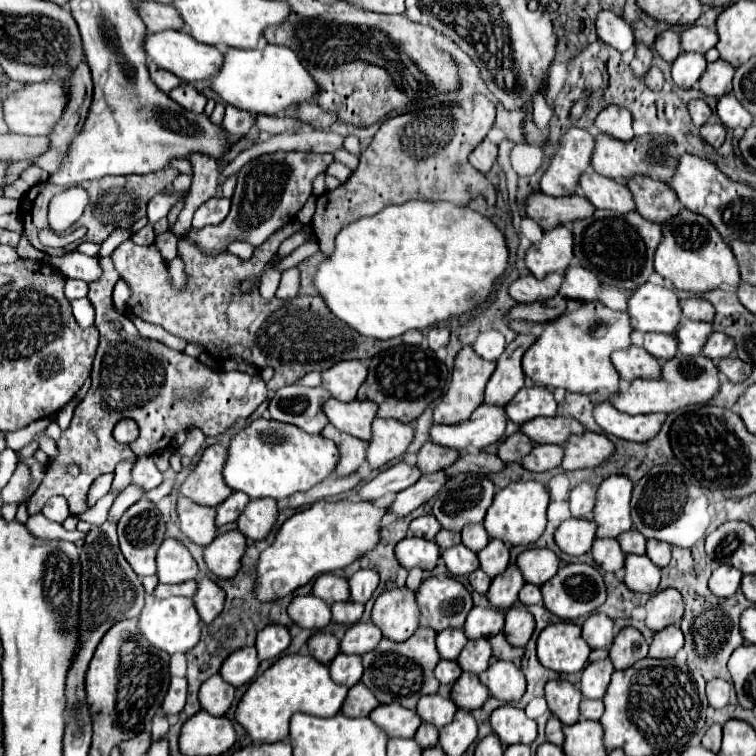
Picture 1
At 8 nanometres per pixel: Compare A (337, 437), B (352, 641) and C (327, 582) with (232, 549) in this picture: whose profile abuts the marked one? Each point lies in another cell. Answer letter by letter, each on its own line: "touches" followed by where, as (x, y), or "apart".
A: apart
B: apart
C: apart

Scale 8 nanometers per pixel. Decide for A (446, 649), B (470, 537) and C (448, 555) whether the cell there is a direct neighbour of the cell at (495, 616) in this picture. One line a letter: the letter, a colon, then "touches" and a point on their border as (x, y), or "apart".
A: touches (464, 633)
B: apart
C: apart

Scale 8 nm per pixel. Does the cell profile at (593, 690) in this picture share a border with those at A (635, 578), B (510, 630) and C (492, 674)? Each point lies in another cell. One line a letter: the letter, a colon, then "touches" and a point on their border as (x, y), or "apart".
A: apart
B: apart
C: apart

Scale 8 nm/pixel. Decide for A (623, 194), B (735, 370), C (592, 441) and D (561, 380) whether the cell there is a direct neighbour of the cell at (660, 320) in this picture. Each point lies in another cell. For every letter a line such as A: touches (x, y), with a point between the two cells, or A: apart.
A: apart
B: apart
C: apart
D: touches (630, 321)

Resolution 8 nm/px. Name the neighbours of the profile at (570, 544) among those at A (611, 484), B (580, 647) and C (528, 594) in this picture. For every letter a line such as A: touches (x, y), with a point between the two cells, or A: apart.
A: touches (596, 527)
B: apart
C: apart

